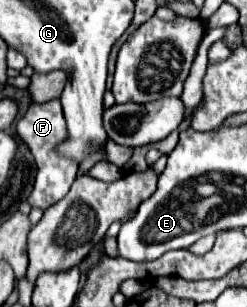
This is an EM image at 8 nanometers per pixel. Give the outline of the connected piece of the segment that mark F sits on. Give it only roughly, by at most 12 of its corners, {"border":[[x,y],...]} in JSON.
{"border":[[60,100],[32,104],[18,136],[38,166],[32,208],[48,210],[78,172],[56,156],[66,136]]}

